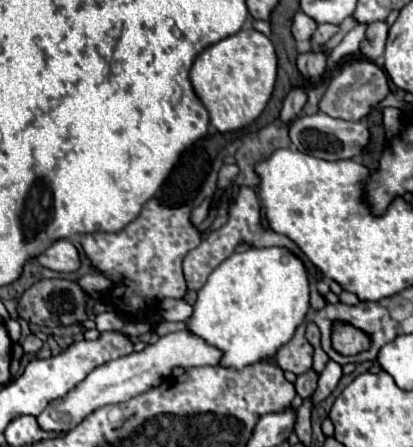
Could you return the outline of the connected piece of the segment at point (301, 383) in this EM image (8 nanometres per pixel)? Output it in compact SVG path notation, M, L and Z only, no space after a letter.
M309 370L309 372L305 372L305 374L299 374L297 376L297 380L295 380L295 388L297 388L297 394L301 396L301 398L309 398L313 392L315 392L315 388L317 388L317 372L313 372L313 370Z

